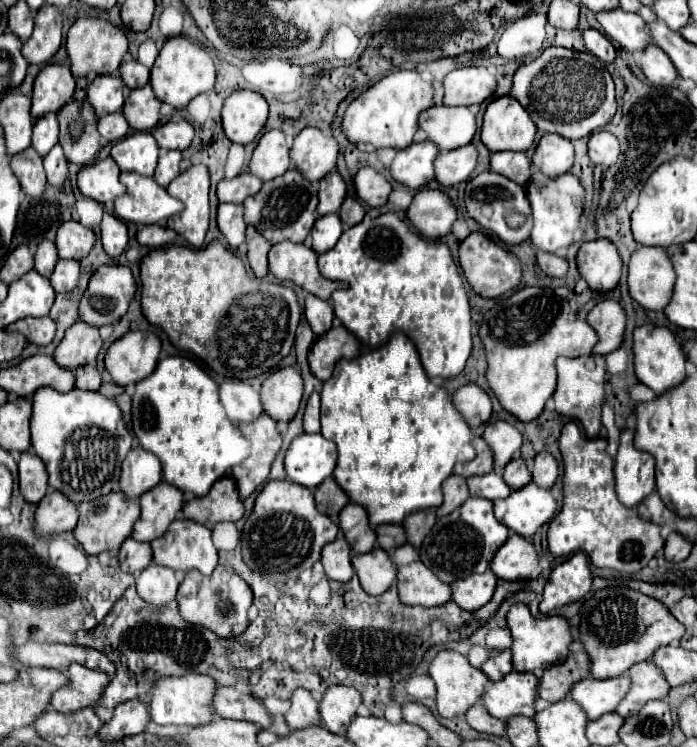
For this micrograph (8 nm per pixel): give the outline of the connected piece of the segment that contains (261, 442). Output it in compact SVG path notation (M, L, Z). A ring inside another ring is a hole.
M266 413L252 423L238 425L238 429L252 445L248 459L244 459L244 463L232 469L240 499L246 499L260 483L268 479L270 465L282 445L282 437L276 429L276 421Z

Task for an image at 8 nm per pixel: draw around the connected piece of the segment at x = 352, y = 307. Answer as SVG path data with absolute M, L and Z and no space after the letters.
M384 213L376 219L366 217L358 225L344 231L336 247L318 257L318 267L326 279L344 281L350 285L346 291L332 293L334 315L364 345L380 347L388 341L392 331L404 331L404 335L414 341L422 367L430 379L450 379L464 369L472 351L470 305L464 281L446 243L426 243L426 239L412 233L410 227L406 227L406 223L394 213Z

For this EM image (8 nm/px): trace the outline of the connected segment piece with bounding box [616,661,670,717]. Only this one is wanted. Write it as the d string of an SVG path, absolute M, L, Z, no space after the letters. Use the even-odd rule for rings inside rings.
M652 661L638 663L628 671L628 675L632 679L632 687L616 709L616 713L622 717L634 715L644 707L644 703L652 699L664 699L670 691L670 685L664 679L664 673Z

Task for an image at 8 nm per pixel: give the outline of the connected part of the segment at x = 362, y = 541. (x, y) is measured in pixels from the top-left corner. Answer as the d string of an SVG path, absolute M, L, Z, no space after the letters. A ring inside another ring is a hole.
M348 503L340 511L340 529L354 553L366 553L376 545L376 533L368 523L366 509L360 505Z

